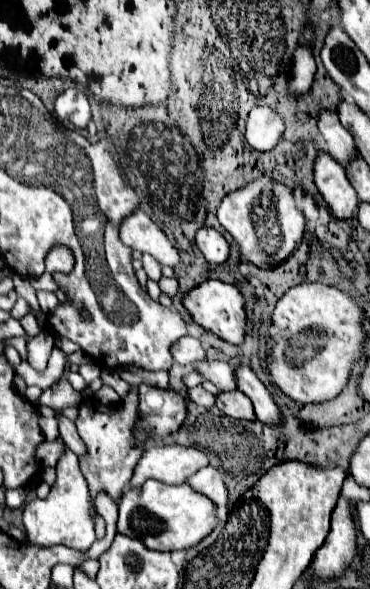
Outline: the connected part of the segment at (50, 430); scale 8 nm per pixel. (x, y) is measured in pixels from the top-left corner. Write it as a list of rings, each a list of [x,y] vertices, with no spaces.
[[[42,408],[40,410],[40,426],[48,440],[54,440],[58,436],[58,410],[54,408]]]

